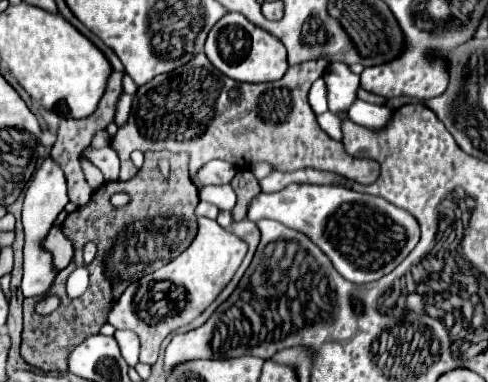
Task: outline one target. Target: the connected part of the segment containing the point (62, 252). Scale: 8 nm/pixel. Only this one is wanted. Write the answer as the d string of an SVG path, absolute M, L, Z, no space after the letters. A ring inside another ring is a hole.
M53 226L51 231L47 233L47 237L43 239L43 247L53 255L53 269L61 271L69 265L69 259L73 257L73 247L69 243L69 239L65 239L65 235L61 233L60 226Z

